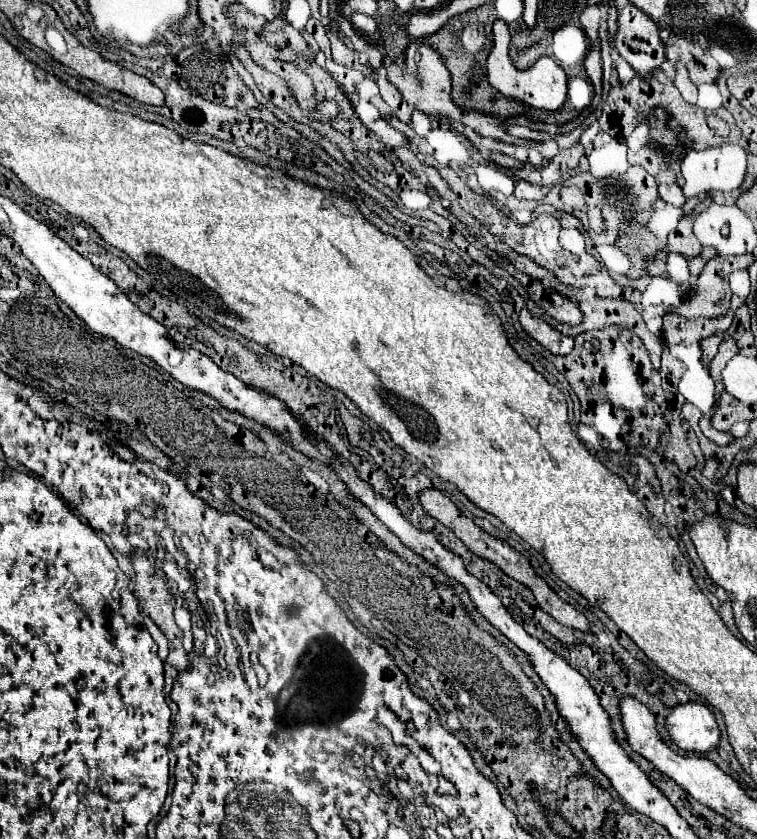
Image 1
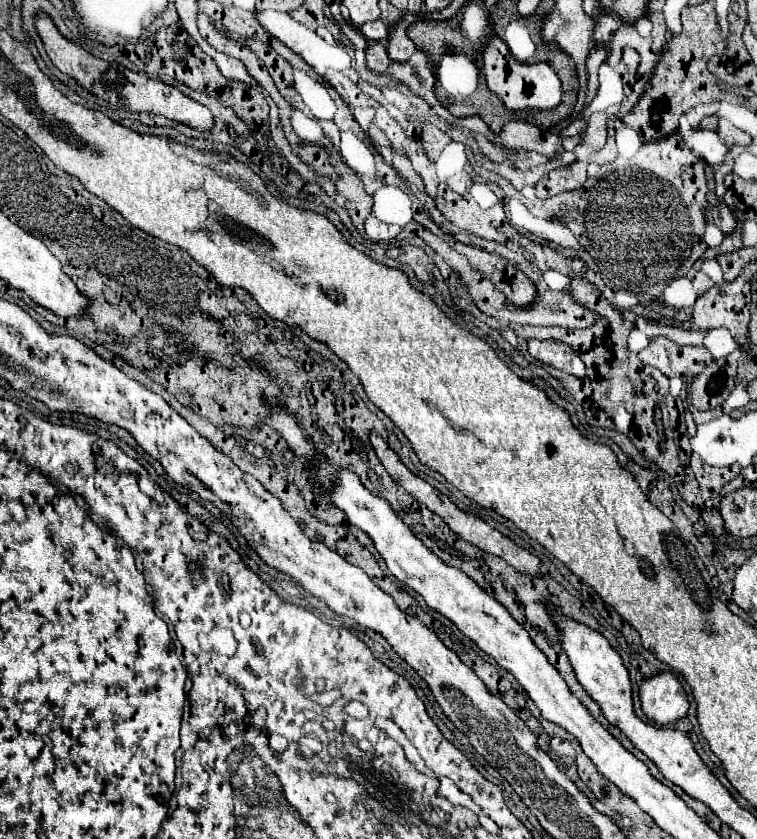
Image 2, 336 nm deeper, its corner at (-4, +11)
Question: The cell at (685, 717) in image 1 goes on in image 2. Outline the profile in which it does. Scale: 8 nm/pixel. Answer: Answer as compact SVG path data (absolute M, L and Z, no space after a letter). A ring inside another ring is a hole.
M671 671L651 675L639 683L639 701L647 719L669 725L687 715L687 695Z

